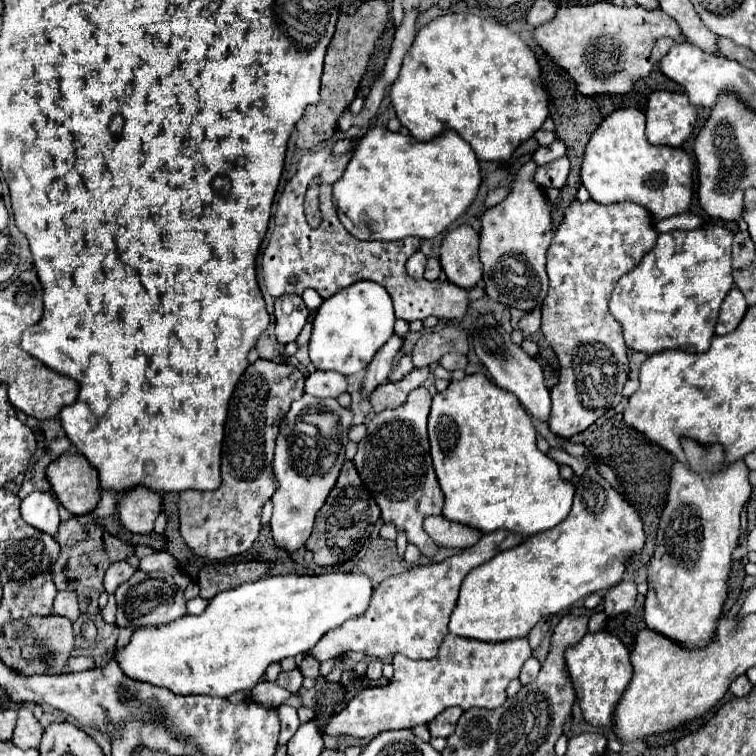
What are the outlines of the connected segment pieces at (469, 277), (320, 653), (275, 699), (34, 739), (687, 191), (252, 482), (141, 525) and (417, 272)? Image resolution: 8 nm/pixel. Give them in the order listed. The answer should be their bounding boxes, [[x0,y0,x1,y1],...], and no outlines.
[[440,225,482,289],[310,529,522,663],[250,681,290,707],[12,705,44,749],[580,107,694,221],[178,359,304,561],[116,485,162,533],[406,251,426,279]]

